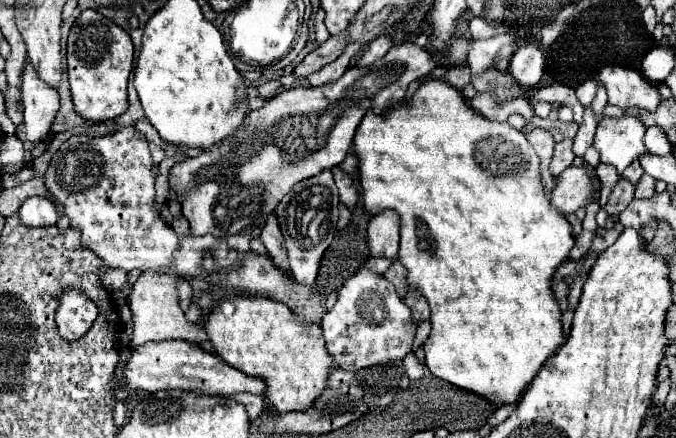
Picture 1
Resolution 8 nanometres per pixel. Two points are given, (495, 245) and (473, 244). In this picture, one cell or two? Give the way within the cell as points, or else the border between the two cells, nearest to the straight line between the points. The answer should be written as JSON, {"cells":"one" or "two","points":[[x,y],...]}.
{"cells":"one","points":[[484,245]]}

